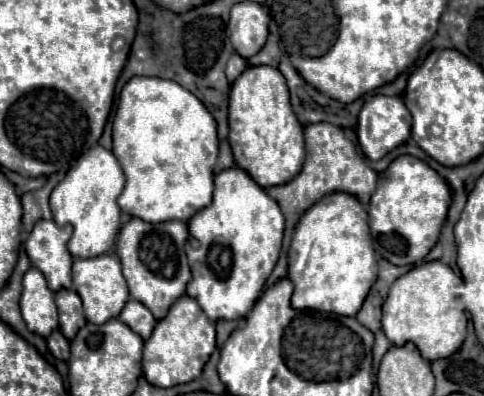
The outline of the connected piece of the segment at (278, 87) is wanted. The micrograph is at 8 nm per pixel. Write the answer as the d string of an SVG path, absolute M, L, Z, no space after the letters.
M250 66L244 70L230 90L228 104L230 146L236 164L262 188L290 182L304 162L304 132L292 112L286 78L272 66Z

